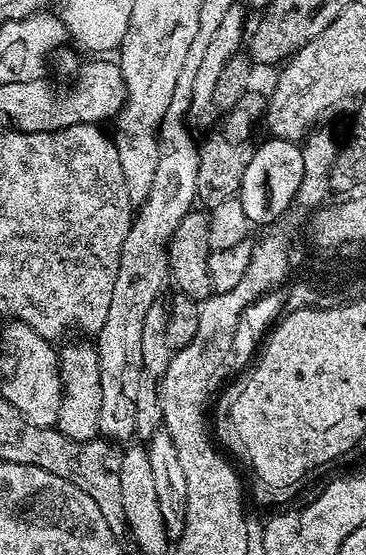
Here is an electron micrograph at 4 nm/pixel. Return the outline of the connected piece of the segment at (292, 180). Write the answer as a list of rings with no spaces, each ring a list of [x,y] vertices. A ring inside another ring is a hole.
[[[270,137],[266,139],[266,142],[259,144],[257,148],[254,150],[254,154],[252,155],[252,160],[248,163],[248,168],[244,171],[244,179],[240,183],[240,187],[238,188],[238,198],[240,199],[240,203],[244,203],[244,211],[248,214],[248,219],[250,220],[251,226],[258,227],[258,225],[266,225],[262,227],[270,227],[273,221],[278,221],[282,216],[285,215],[286,212],[290,209],[290,204],[293,206],[295,204],[296,198],[298,196],[298,191],[300,189],[300,179],[304,177],[304,155],[302,154],[302,147],[299,142],[296,141],[285,141],[282,137]]]

